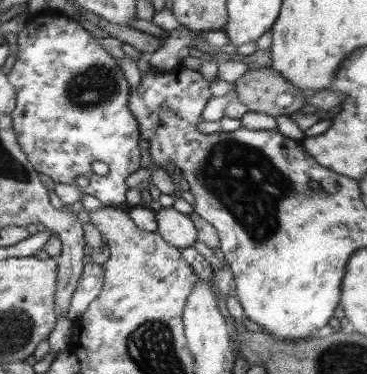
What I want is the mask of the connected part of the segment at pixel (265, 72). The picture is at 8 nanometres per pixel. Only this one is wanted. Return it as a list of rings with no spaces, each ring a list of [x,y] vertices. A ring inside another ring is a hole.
[[[270,67],[247,70],[233,84],[237,93],[235,99],[243,103],[247,111],[265,113],[273,118],[276,115],[289,116],[293,112],[297,112],[297,109],[301,109],[305,105],[304,95],[280,76]],[[285,92],[291,94],[292,102],[286,108],[279,108],[275,105],[275,97]]]

